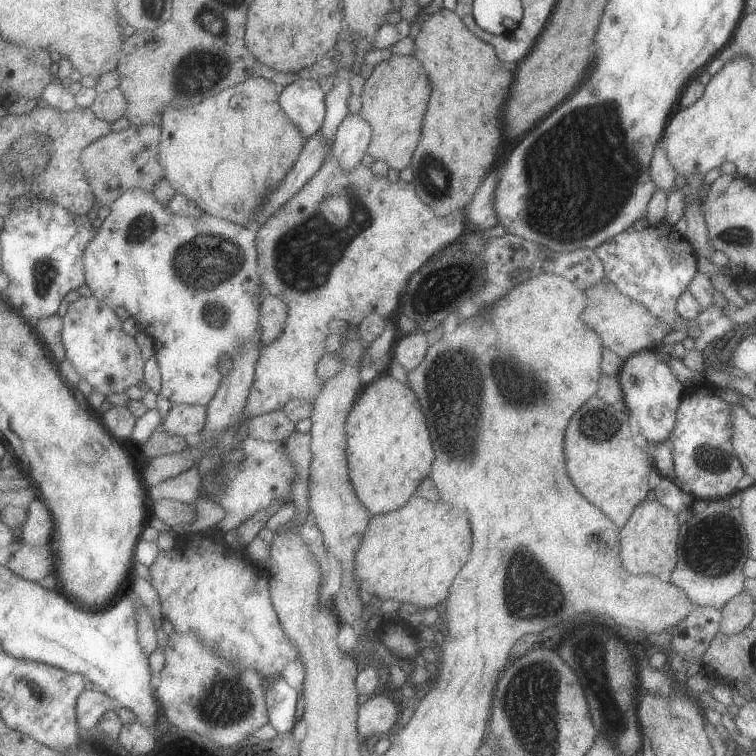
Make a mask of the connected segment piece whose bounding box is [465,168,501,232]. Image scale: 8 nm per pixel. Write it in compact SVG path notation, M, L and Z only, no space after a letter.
M492 168L476 191L474 200L465 210L468 222L476 226L477 232L491 229L499 223L498 215L495 212L495 190L500 174L500 170Z

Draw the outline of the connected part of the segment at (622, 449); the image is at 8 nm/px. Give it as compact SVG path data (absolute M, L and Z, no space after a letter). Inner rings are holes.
M592 396L572 416L564 436L564 452L568 474L580 494L586 496L586 500L590 494L590 502L600 508L618 528L623 527L634 512L634 507L646 499L653 484L649 478L651 462L632 439L628 411L621 406L607 405L598 396ZM606 410L612 410L612 414Z

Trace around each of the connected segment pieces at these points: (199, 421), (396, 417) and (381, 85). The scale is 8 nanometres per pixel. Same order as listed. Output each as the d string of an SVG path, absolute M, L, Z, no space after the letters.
M176 404L163 423L162 430L176 436L196 438L206 428L209 407Z
M387 371L366 385L349 416L351 475L358 496L374 517L401 509L432 472L434 450L420 406L413 389Z
M393 55L369 73L364 85L362 114L373 124L375 137L369 154L399 171L410 167L422 138L422 120L430 98L430 80L423 64L414 55Z

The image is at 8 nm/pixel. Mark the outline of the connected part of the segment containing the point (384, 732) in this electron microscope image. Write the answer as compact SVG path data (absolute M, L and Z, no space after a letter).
M380 691L361 705L359 730L368 738L388 736L398 729L399 718L398 704Z

